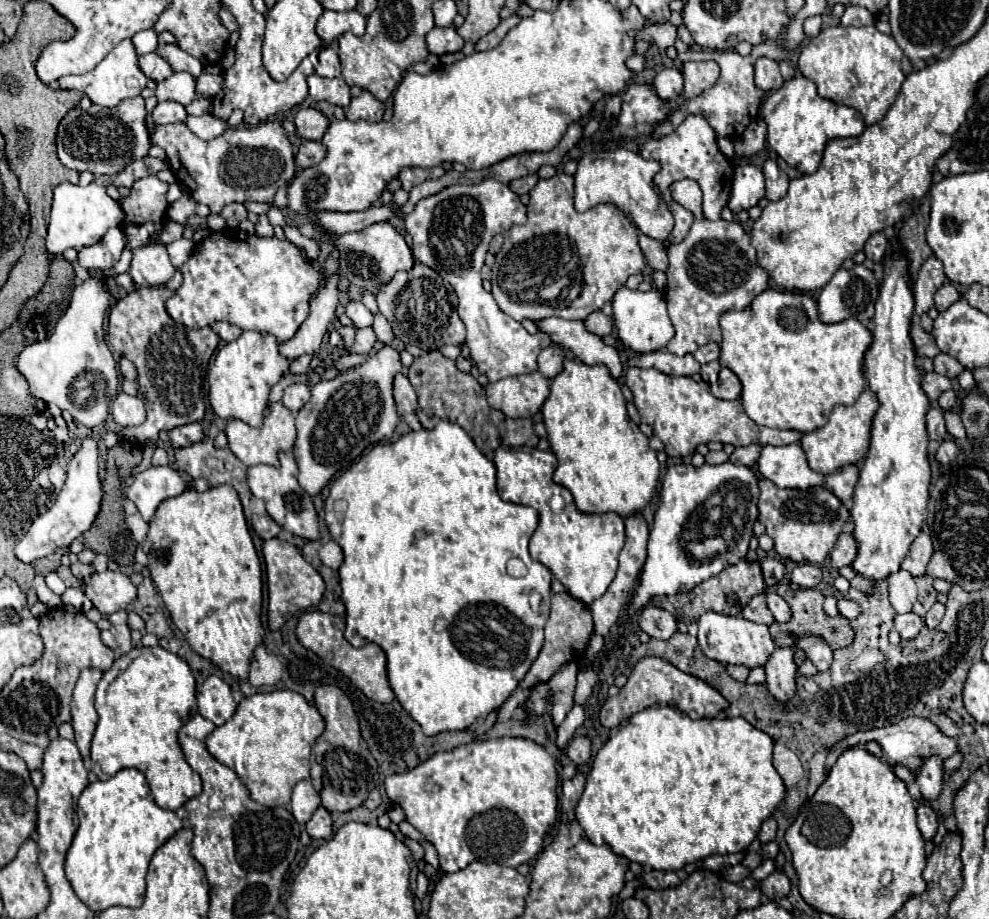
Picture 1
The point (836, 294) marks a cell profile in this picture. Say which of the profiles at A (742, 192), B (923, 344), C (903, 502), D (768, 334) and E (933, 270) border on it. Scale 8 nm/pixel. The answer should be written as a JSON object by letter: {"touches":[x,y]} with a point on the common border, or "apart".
{"A":"apart","B":"apart","C":{"touches":[876,298]},"D":{"touches":[837,321]},"E":"apart"}

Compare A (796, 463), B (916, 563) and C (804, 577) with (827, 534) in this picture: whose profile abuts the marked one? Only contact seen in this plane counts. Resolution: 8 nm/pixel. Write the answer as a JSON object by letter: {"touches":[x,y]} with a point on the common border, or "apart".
{"A":{"touches":[790,488]},"B":"apart","C":{"touches":[809,562]}}

